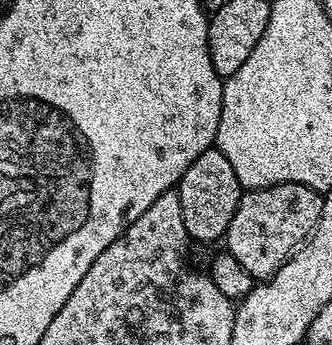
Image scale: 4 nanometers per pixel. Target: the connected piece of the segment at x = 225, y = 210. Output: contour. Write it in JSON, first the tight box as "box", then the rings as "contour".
{"box":[176,148,244,243],"contour":[[[217,148],[205,150],[203,154],[196,156],[196,160],[192,160],[192,164],[188,164],[188,172],[184,172],[176,189],[180,196],[180,209],[184,212],[184,228],[190,239],[195,243],[225,239],[228,224],[232,224],[232,216],[244,193],[244,187],[236,180],[236,172],[232,172],[232,164],[228,164],[226,157]]]}

